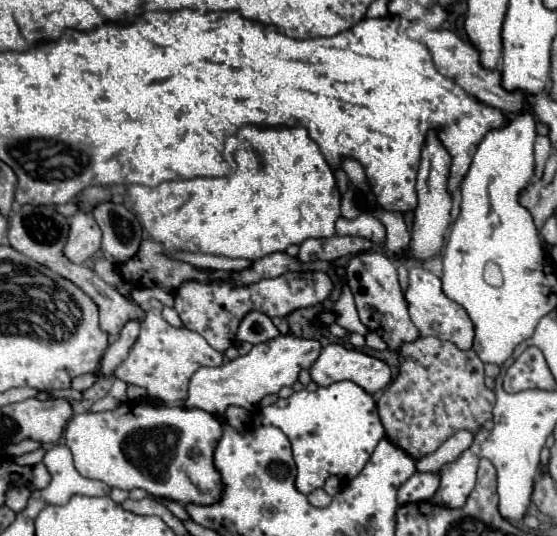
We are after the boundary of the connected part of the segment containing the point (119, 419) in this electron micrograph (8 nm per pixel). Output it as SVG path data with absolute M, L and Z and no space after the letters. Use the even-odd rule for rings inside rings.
M125 402L109 412L79 414L65 430L67 446L73 452L75 468L85 478L95 478L111 488L143 488L155 498L181 504L209 506L219 502L223 482L213 464L217 438L223 424L199 408Z

